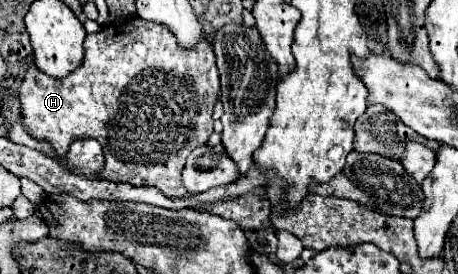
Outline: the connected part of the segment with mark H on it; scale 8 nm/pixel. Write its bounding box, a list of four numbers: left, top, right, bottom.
[20,17,220,199]

